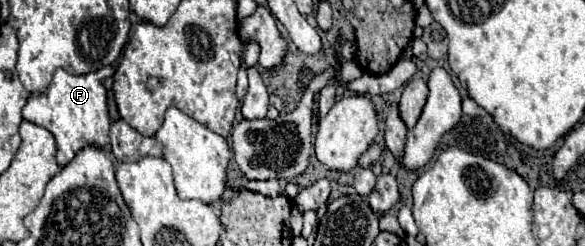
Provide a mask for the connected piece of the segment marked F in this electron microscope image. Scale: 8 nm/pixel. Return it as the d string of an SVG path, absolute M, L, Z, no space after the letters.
M110 65L88 75L70 75L64 69L56 69L48 91L40 95L32 95L26 107L22 109L22 117L26 121L40 125L54 135L58 145L56 161L60 167L68 165L80 149L90 145L110 151L110 139L108 139L110 117L106 109L104 79L111 77L114 71L115 69Z

